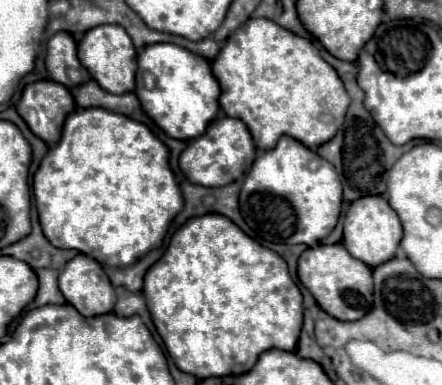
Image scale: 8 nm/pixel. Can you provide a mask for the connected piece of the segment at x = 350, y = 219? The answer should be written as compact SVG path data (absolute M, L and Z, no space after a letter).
M362 196L348 206L346 216L344 216L342 244L354 258L362 260L366 266L374 268L374 266L384 264L386 260L394 258L400 240L402 240L400 218L390 208L390 204L384 196Z

